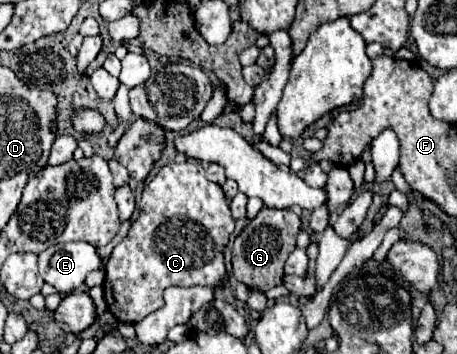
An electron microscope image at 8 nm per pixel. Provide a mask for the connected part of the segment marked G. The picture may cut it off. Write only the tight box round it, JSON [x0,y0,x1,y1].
[232,208,302,292]

